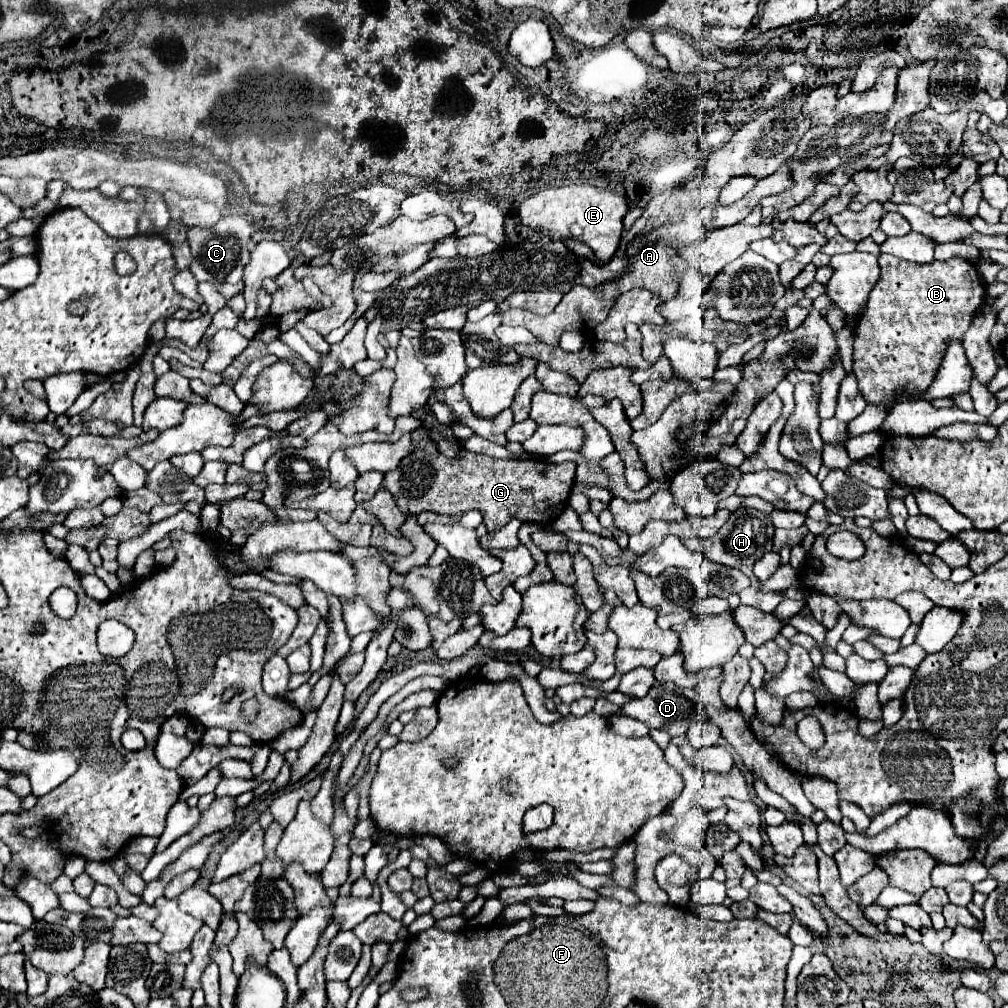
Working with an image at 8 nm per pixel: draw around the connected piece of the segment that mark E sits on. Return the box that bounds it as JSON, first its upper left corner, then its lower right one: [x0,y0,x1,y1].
[518,185,628,265]

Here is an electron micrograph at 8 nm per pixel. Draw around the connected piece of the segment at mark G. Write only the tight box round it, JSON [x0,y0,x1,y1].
[382,429,576,533]

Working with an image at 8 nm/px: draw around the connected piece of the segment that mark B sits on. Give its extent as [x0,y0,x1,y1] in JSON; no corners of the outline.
[854,255,986,407]

